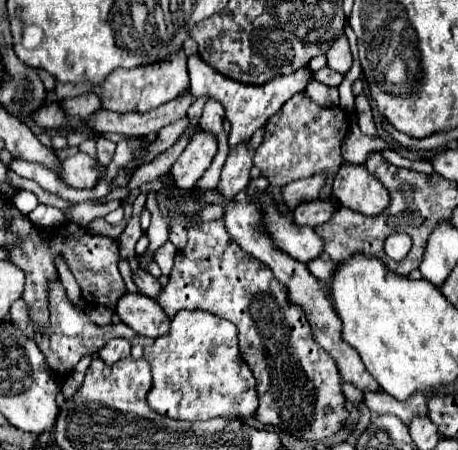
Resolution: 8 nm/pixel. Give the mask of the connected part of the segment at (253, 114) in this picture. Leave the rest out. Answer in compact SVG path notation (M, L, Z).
M198 54L188 58L188 72L190 72L190 92L194 94L194 98L210 96L224 106L226 118L232 124L232 130L228 136L230 148L238 146L244 140L250 140L250 136L258 128L262 128L270 120L270 116L274 116L284 106L286 100L290 100L298 92L304 92L308 82L314 80L314 72L310 68L300 68L294 74L276 76L262 86L248 86L248 84L240 84L240 82L234 82L234 80L218 74L214 68L210 68L206 62L202 62L202 58Z

